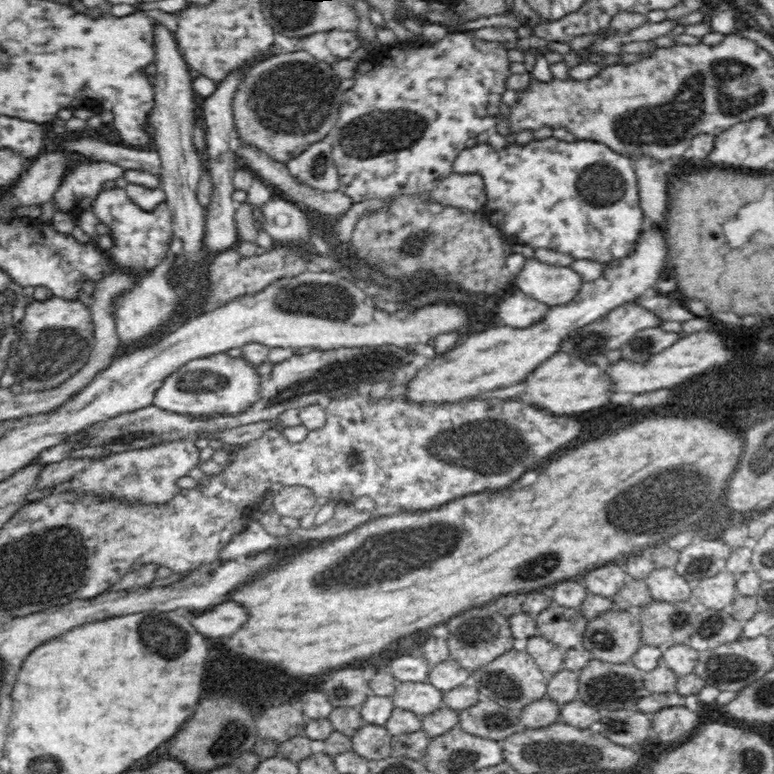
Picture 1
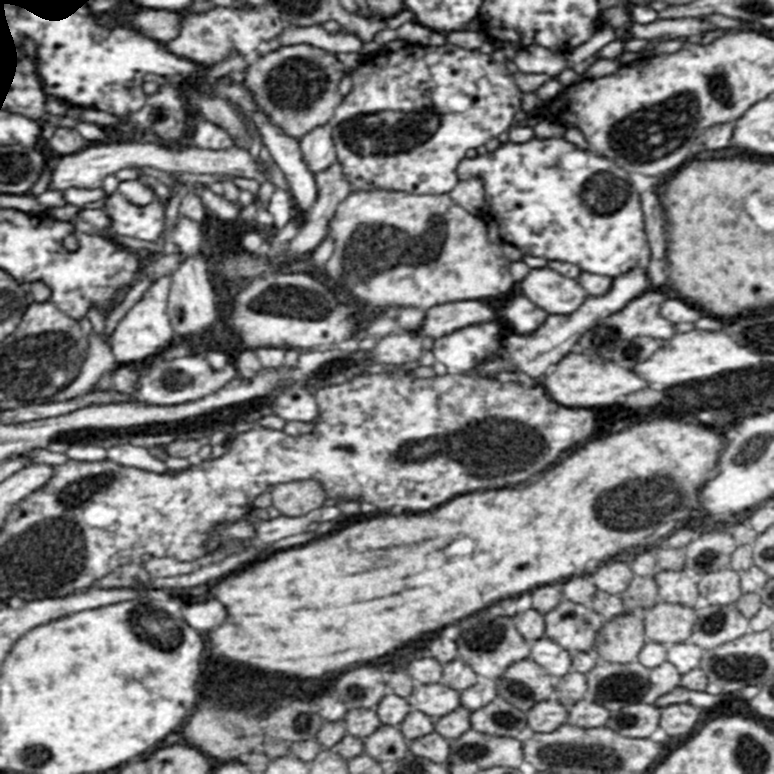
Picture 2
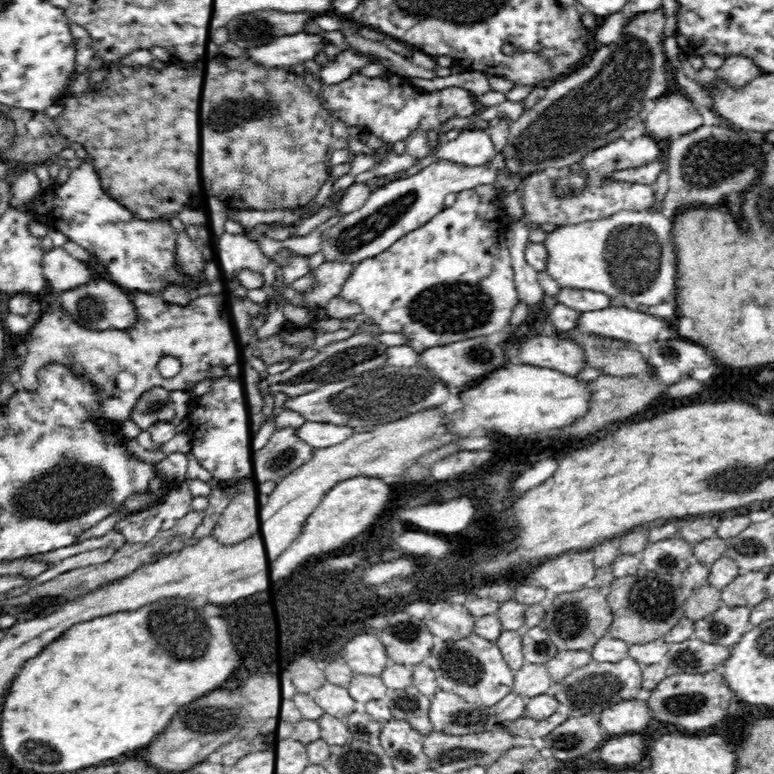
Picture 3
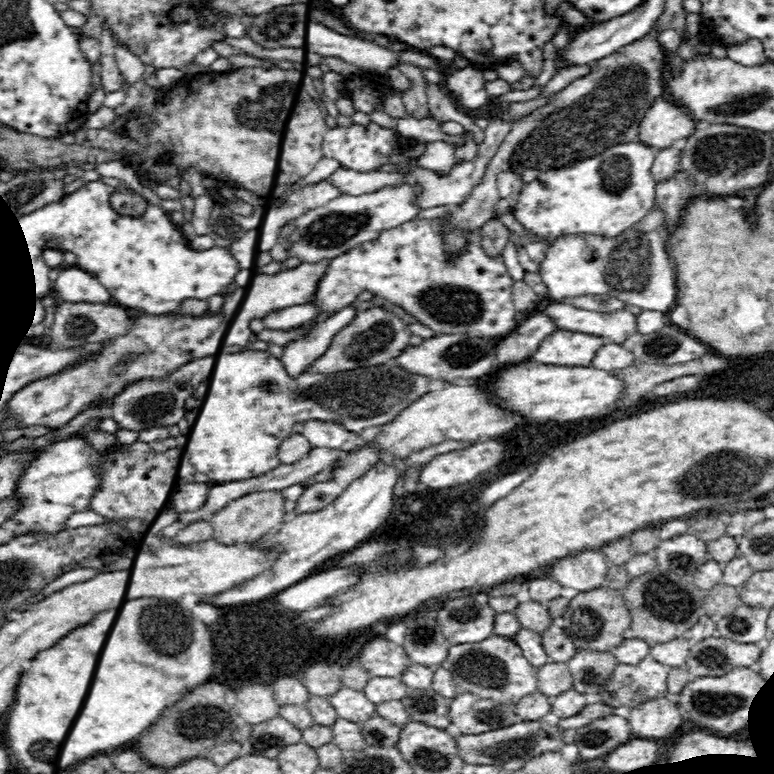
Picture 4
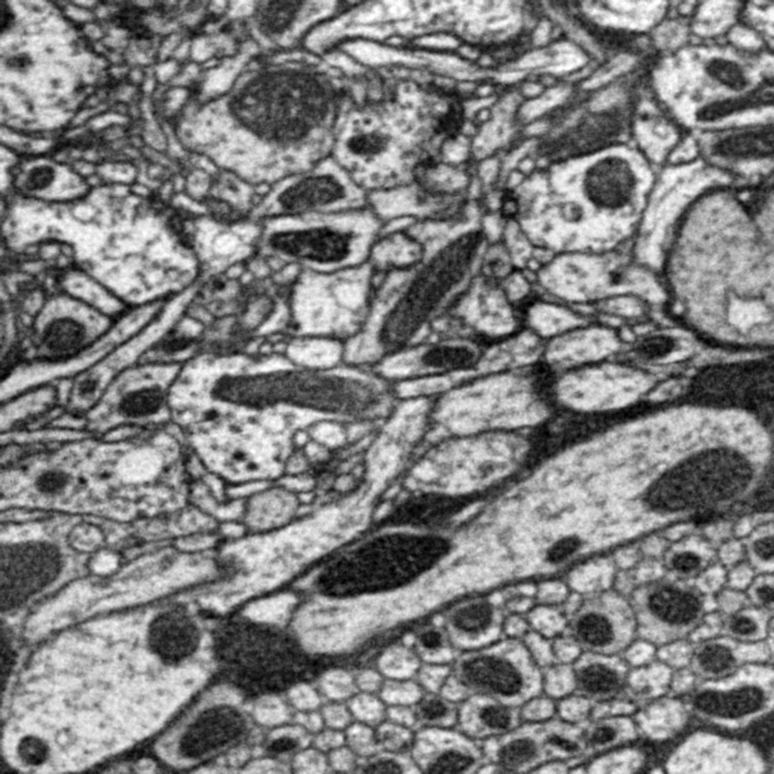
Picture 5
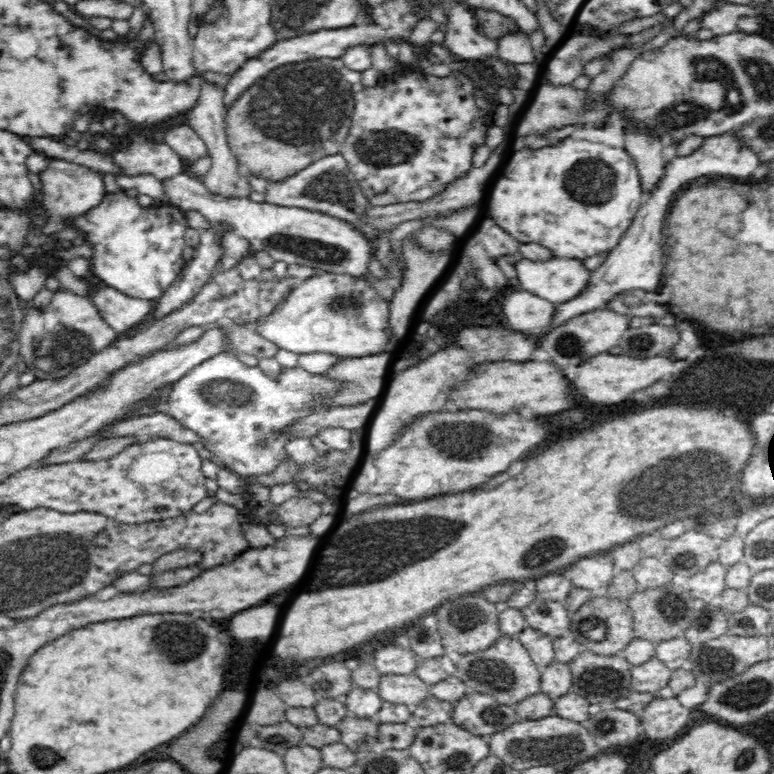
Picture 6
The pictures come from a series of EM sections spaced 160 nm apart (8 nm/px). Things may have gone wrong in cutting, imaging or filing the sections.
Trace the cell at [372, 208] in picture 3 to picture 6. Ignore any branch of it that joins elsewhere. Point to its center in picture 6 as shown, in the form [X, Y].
[300, 238]

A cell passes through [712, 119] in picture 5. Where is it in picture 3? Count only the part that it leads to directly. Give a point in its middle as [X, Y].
[768, 105]

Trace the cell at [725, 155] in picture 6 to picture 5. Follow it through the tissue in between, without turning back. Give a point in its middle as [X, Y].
[677, 186]

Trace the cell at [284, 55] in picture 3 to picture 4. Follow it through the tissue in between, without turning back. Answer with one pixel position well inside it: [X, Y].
[371, 59]

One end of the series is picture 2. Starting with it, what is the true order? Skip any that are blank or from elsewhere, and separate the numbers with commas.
2, 1, 6, 5, 4, 3

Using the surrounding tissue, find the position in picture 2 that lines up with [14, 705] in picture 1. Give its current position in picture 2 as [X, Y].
[10, 694]

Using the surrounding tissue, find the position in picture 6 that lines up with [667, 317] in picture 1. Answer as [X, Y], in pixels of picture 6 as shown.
[657, 317]

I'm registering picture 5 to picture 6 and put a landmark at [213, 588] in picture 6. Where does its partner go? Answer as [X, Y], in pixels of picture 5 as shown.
[199, 581]

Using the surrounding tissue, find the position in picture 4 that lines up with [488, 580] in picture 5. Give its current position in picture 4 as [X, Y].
[484, 579]

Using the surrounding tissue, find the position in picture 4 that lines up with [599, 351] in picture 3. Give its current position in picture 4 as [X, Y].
[599, 349]

